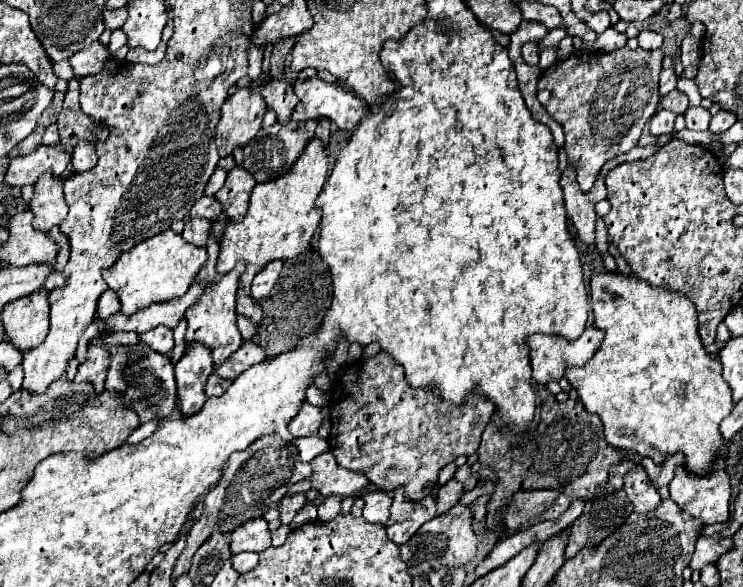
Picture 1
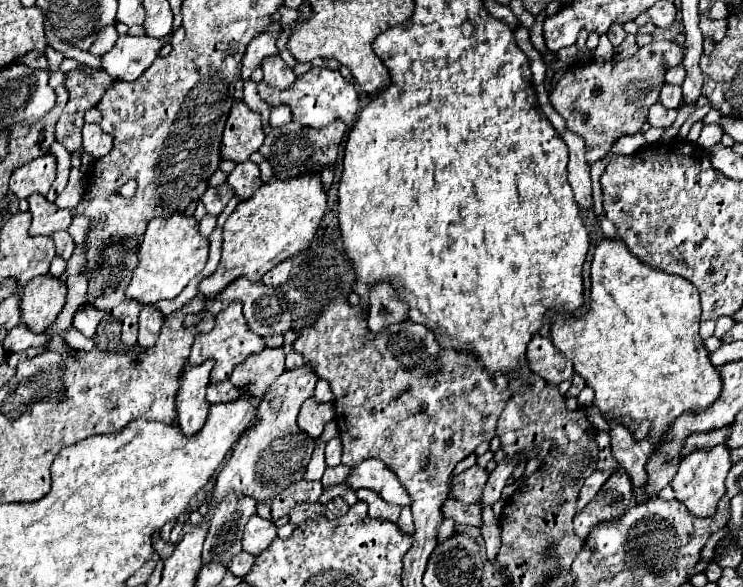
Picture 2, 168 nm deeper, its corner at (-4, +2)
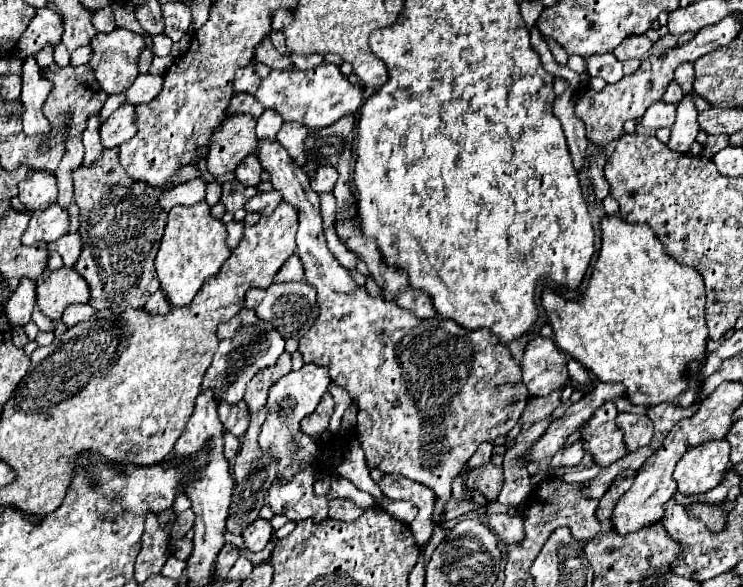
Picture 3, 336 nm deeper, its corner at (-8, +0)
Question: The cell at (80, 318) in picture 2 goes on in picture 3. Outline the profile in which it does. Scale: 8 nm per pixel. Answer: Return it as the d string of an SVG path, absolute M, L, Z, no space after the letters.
M75 305L75 307L69 307L65 313L63 313L63 323L67 323L67 327L73 327L77 323L83 323L83 321L89 321L97 311L91 307L91 305Z

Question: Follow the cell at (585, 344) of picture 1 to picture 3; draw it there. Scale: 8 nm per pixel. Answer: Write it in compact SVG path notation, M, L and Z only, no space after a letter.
M533 337L521 359L523 383L529 395L547 395L553 389L563 389L569 383L569 373L565 369L567 355L559 353L559 347L549 337Z

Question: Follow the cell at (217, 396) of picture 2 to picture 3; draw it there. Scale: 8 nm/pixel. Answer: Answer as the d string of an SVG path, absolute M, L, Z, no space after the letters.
M223 399L219 401L219 419L223 427L233 433L233 435L243 435L249 427L249 407L245 401L239 401L235 405L225 403Z

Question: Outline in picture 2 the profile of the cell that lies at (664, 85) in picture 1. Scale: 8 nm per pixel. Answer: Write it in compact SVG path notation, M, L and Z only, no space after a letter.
M681 65L677 67L671 67L667 73L665 73L665 83L671 83L671 85L683 85L685 81L685 69Z

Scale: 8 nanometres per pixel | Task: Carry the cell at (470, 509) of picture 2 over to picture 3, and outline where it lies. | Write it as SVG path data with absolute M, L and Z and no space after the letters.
M487 513L487 525L491 531L503 541L503 543L517 543L523 539L523 521L519 515L489 515Z

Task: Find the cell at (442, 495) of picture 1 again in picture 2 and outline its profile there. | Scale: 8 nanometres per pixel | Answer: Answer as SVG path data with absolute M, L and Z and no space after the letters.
M471 467L459 475L453 477L453 497L461 503L477 503L481 493L483 493L483 485L487 483L489 473L483 467Z

